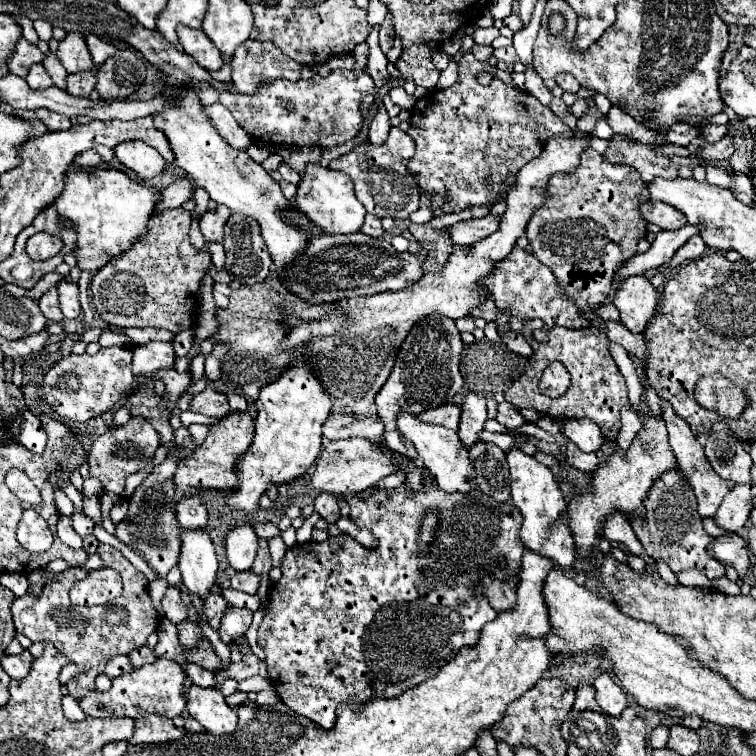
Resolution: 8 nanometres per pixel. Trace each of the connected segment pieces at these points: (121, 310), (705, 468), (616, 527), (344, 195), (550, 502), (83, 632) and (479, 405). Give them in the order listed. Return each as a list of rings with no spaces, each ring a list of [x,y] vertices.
[[[182,208],[166,210],[158,216],[152,216],[148,224],[148,236],[132,244],[132,248],[128,248],[124,256],[116,256],[116,260],[108,260],[108,264],[94,274],[90,284],[92,304],[106,324],[120,326],[120,328],[158,326],[158,328],[168,328],[172,332],[180,332],[194,326],[200,282],[210,266],[210,256],[198,250],[190,242],[188,230],[190,230],[190,212]]]
[[[662,400],[660,410],[662,410],[662,418],[664,418],[664,422],[666,422],[666,428],[668,428],[668,442],[670,442],[672,450],[674,450],[674,454],[676,454],[678,466],[680,466],[680,470],[684,472],[684,476],[688,478],[688,482],[690,482],[690,486],[694,488],[694,494],[696,494],[696,498],[698,498],[698,514],[700,514],[702,518],[712,518],[712,516],[716,514],[718,506],[722,504],[724,496],[726,496],[736,484],[734,484],[734,482],[728,482],[728,480],[722,480],[716,472],[712,472],[712,466],[708,464],[708,460],[706,460],[706,456],[704,456],[704,448],[698,444],[696,436],[690,432],[688,422],[682,420],[680,416],[676,416],[674,408],[672,408],[666,400]]]
[[[616,512],[616,516],[608,516],[608,520],[606,520],[606,524],[604,524],[602,536],[604,536],[606,540],[610,540],[610,542],[620,542],[620,544],[624,544],[632,554],[644,558],[644,562],[646,562],[648,566],[656,566],[654,560],[644,552],[644,548],[642,548],[640,540],[636,538],[630,522],[624,520],[624,516],[620,516],[620,512]]]
[[[306,164],[296,192],[296,206],[328,234],[354,234],[360,230],[366,216],[366,208],[354,196],[352,178],[344,172],[330,170],[320,164]]]
[[[512,448],[506,454],[510,464],[510,478],[512,478],[512,504],[522,514],[522,528],[520,540],[524,546],[540,556],[554,560],[562,570],[572,570],[576,558],[576,544],[572,538],[572,530],[566,524],[566,502],[554,480],[552,472],[542,466],[534,456],[526,456],[522,450]]]
[[[100,544],[98,554],[102,556],[106,568],[118,570],[124,578],[124,592],[114,602],[92,608],[74,606],[68,598],[68,592],[76,581],[84,579],[88,574],[79,567],[68,568],[66,572],[58,574],[58,580],[46,584],[38,596],[28,590],[24,596],[12,602],[12,618],[16,632],[28,636],[32,642],[54,644],[60,654],[64,654],[70,662],[78,666],[76,678],[66,684],[68,694],[76,700],[96,690],[94,680],[98,674],[104,672],[104,666],[112,656],[130,654],[132,650],[144,646],[146,638],[158,628],[158,614],[148,596],[148,580],[144,578],[144,574],[134,574],[134,566],[114,546]]]
[[[478,394],[464,396],[458,436],[468,438],[468,446],[476,444],[478,434],[484,430],[486,418],[488,418],[488,414],[486,414],[486,398],[478,396]]]

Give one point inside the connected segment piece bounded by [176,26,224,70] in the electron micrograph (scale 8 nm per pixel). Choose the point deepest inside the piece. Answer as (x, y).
(195, 42)

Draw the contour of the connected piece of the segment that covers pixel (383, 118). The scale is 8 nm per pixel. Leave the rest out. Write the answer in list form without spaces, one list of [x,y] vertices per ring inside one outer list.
[[[376,94],[376,98],[374,98],[374,104],[376,104],[376,116],[372,118],[372,122],[370,122],[370,142],[372,144],[376,144],[376,146],[380,146],[384,140],[386,140],[386,136],[388,136],[388,130],[390,130],[390,118],[388,118],[388,114],[386,114],[386,110],[384,110],[384,106],[382,106],[382,100],[380,100],[380,96]]]

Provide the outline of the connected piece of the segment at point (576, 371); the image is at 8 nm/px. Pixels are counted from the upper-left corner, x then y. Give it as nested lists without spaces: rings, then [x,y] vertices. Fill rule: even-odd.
[[[526,320],[522,328],[522,336],[532,344],[532,356],[528,358],[530,362],[526,364],[524,372],[520,374],[518,380],[512,382],[512,386],[506,390],[504,398],[510,404],[516,404],[518,408],[532,408],[540,412],[542,416],[550,416],[554,420],[570,420],[570,418],[590,418],[594,420],[604,438],[616,440],[616,434],[620,432],[620,410],[628,408],[628,394],[626,394],[626,382],[624,376],[620,374],[616,362],[608,356],[608,338],[602,330],[588,326],[588,328],[550,328],[550,342],[548,344],[538,344],[532,340],[532,330],[542,328],[540,320]],[[548,362],[562,362],[570,376],[570,388],[566,390],[564,396],[560,398],[548,398],[538,392],[538,380],[544,372],[544,366]]]

